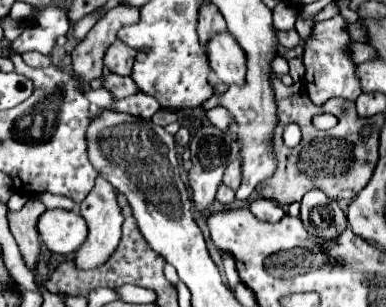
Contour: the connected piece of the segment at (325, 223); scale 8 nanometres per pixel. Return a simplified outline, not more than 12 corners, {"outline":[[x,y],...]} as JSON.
{"outline":[[313,189],[303,195],[305,229],[335,239],[347,227],[337,201]]}

